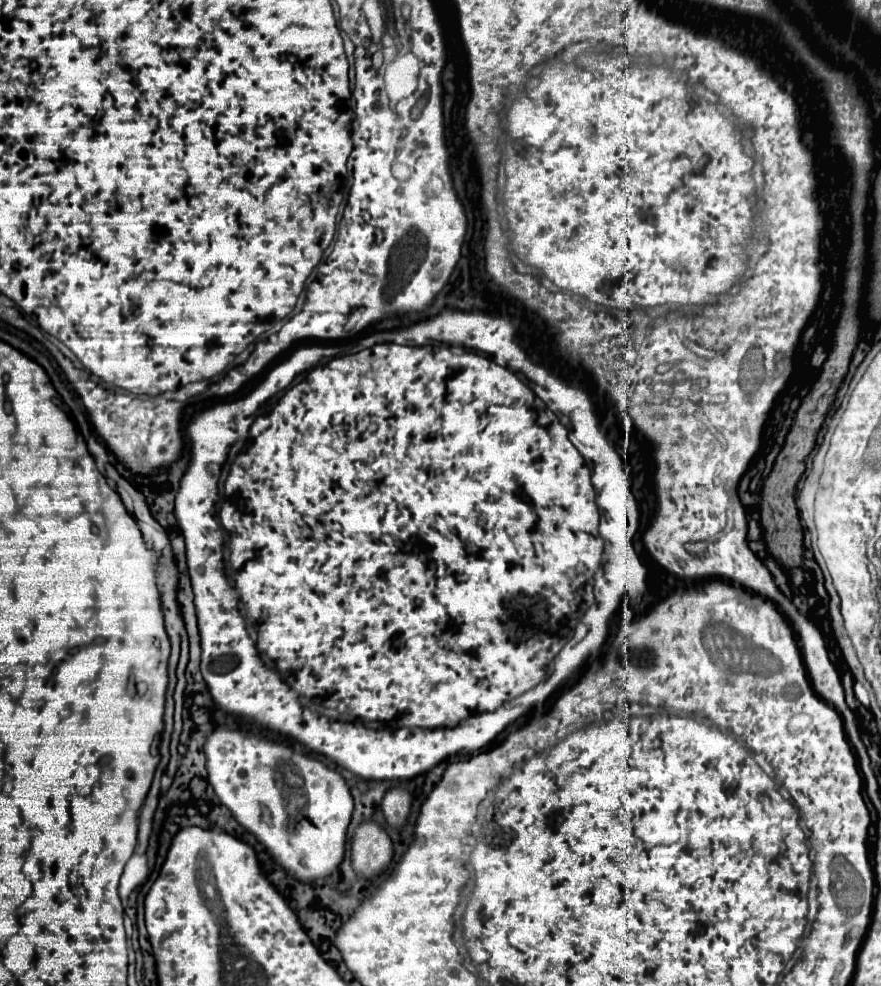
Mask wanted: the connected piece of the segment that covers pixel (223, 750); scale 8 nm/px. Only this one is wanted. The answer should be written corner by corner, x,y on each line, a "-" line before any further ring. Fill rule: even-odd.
217,726
207,736
203,750
207,756
207,780
215,788
217,798
233,812
243,828
255,834
255,838
269,850
279,866
301,882
319,880
337,870
345,854
345,836
353,812
351,792
339,772
309,754
299,754
299,750
293,750
285,742
269,740
229,726
-
305,816
315,828
313,832
305,832

